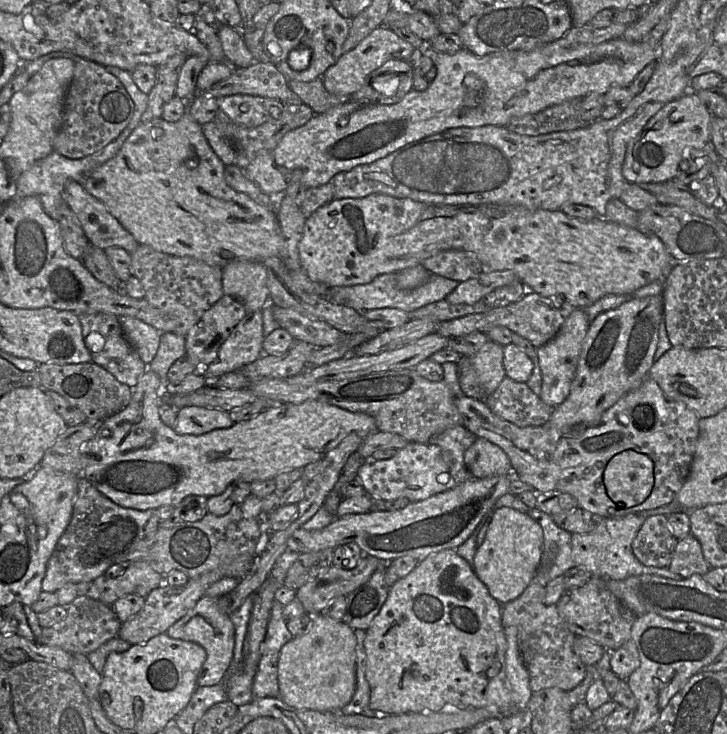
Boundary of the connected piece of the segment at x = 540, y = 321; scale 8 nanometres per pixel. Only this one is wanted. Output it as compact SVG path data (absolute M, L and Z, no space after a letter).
M527 290L516 302L498 304L487 312L442 322L436 332L441 336L451 338L475 331L486 333L493 327L505 326L514 333L523 336L538 348L549 342L559 332L561 326L574 309L575 307L561 296L543 296Z

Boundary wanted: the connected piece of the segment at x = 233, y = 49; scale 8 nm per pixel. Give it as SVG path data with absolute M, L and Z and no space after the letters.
M218 25L217 35L222 45L225 61L233 68L245 68L255 62L238 29Z

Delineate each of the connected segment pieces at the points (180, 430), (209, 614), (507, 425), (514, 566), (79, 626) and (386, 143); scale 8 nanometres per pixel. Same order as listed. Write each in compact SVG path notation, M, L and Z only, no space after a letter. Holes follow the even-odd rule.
M185 406L177 409L174 430L177 434L201 435L234 424L229 413L220 409Z
M202 596L186 615L168 628L166 634L195 642L206 650L207 657L197 677L198 687L213 686L223 680L233 660L235 630L229 616L220 611L218 598Z
M647 378L646 380L644 380L643 384L638 389L628 392L620 400L618 400L613 406L607 409L602 414L598 422L592 425L578 424L578 425L571 426L570 428L556 429L550 426L548 421L541 426L520 427L494 414L484 400L475 399L475 398L466 396L465 394L463 394L462 396L455 396L454 404L456 405L459 413L462 416L463 425L469 431L474 433L478 438L485 438L485 439L490 440L491 442L498 445L500 448L504 450L504 452L508 455L510 459L511 466L512 466L512 474L516 476L514 478L518 478L519 480L529 484L537 493L543 493L543 492L548 492L548 491L561 491L561 492L569 493L577 500L579 508L582 508L591 513L597 514L603 518L621 517L628 513L638 513L644 510L651 510L651 509L658 508L660 506L667 505L671 503L673 500L675 500L676 495L678 494L679 490L683 486L689 474L690 467L691 467L694 453L695 453L695 449L696 449L698 435L699 435L699 424L698 424L699 418L696 415L696 413L692 411L690 408L688 408L687 405L684 404L683 402L675 401L668 398L664 394L662 389L659 387L659 385L650 378ZM628 449L643 453L652 460L653 465L654 465L653 467L654 485L653 485L650 495L647 497L645 501L643 501L641 504L638 504L636 506L625 508L614 503L610 499L610 497L607 495L604 482L603 482L603 474L610 459L614 455Z
M508 507L497 508L485 539L476 551L473 570L489 594L504 605L518 598L533 580L540 567L543 546L543 531L534 519Z
M91 596L78 597L67 606L67 611L62 621L49 628L43 628L41 644L58 646L71 654L81 653L88 656L89 653L119 635L122 622L114 609Z
M622 38L569 48L560 47L554 41L529 51L502 51L481 57L466 49L448 54L427 46L428 55L436 67L436 77L426 90L412 89L392 104L346 100L323 113L314 114L307 123L285 134L275 148L256 156L244 169L244 173L264 193L275 199L292 182L314 188L330 182L337 173L371 163L410 142L450 128L507 126L513 118L534 114L574 98L584 98L593 92L605 95L613 87L629 87L647 64L657 60L658 47L648 43L629 42Z

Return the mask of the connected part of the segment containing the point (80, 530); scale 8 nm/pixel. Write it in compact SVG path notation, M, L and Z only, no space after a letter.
M78 476L71 521L48 561L42 590L55 593L66 583L93 582L113 564L124 562L139 542L152 538L159 523L157 508L138 510L122 507L103 495L86 478Z

